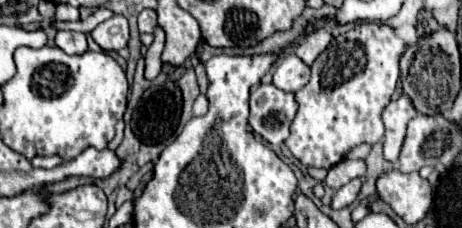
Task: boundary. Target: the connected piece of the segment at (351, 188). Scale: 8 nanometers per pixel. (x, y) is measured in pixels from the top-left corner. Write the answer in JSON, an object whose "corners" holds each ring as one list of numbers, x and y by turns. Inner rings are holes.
{"corners":[[354,178,352,182,344,184,340,190,334,192,330,206,332,206,334,210,342,210,342,208,350,206,350,204,356,200,358,192,360,192,360,178]]}

